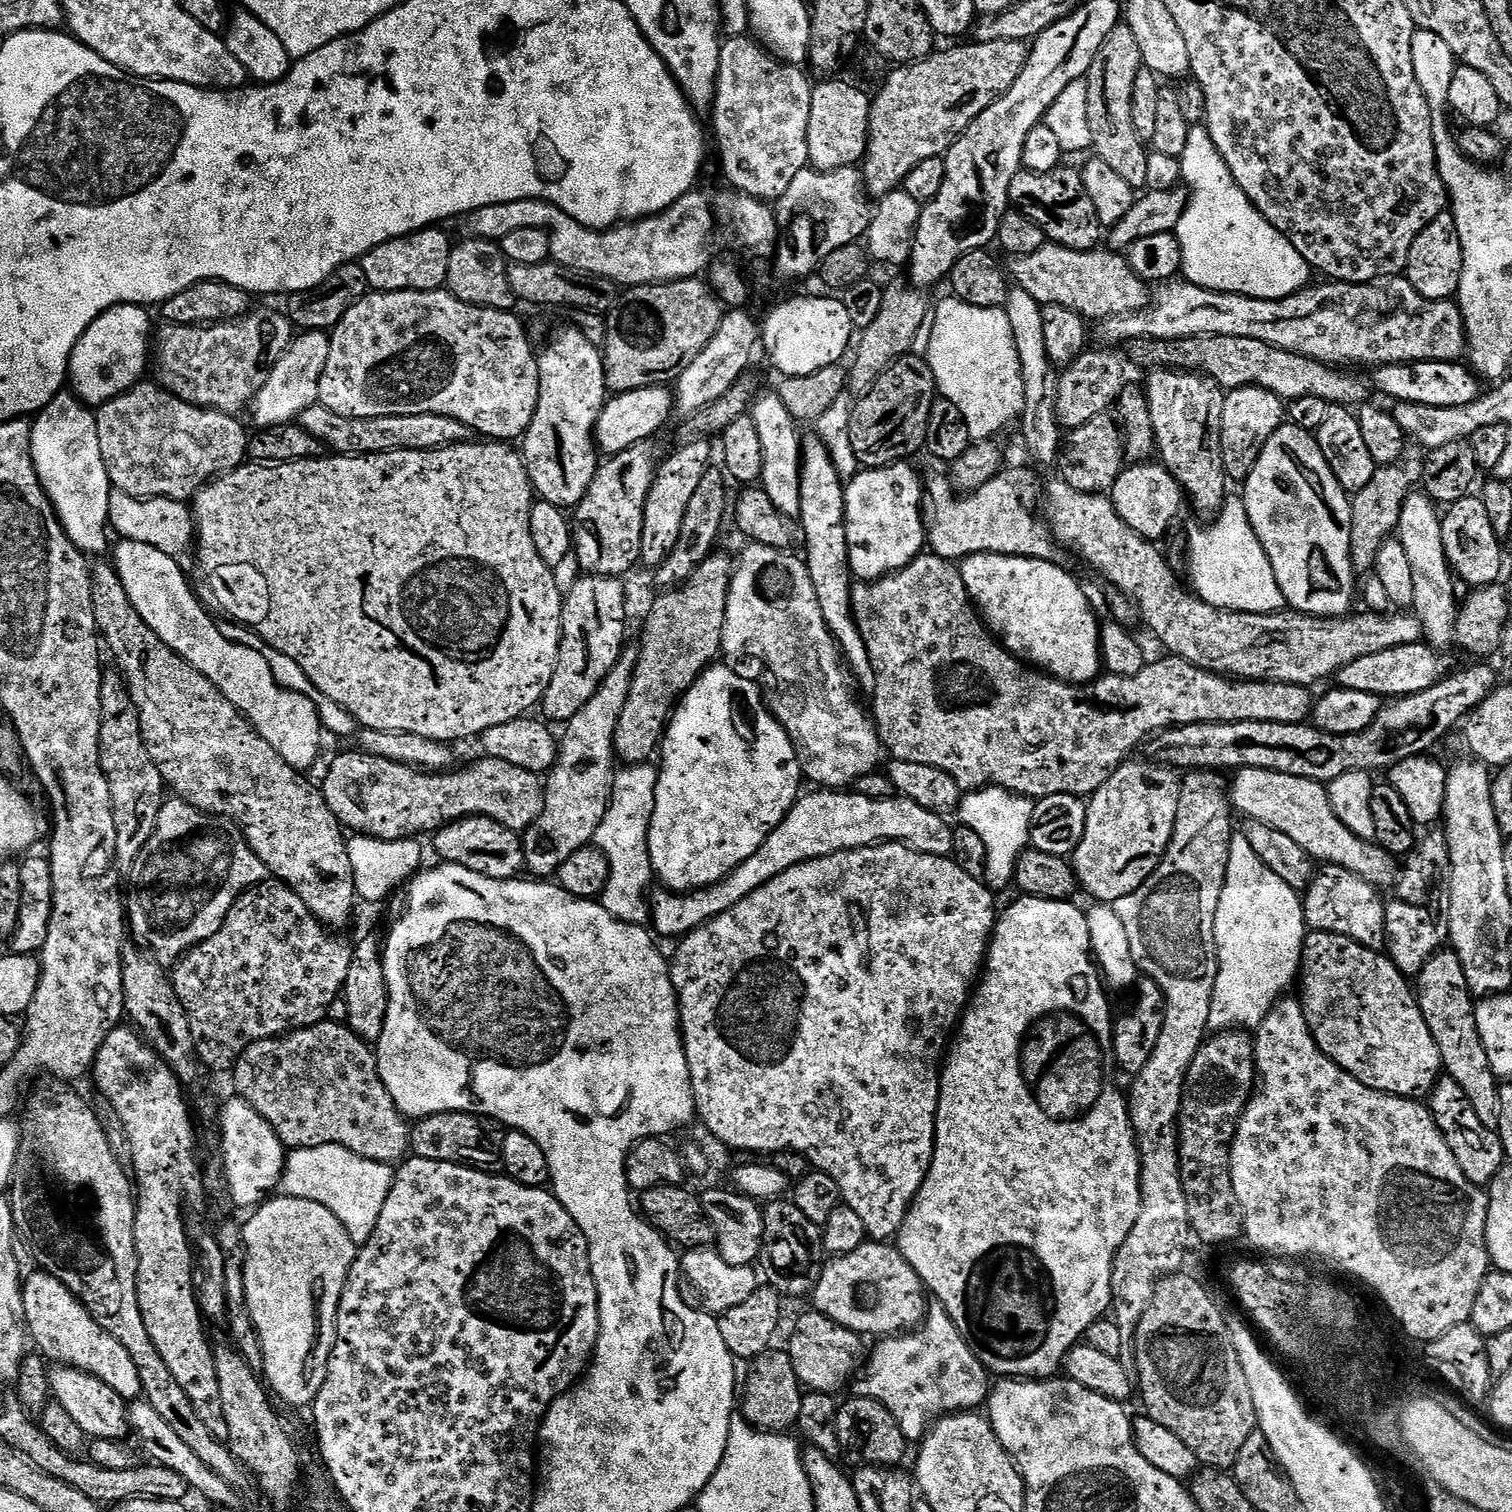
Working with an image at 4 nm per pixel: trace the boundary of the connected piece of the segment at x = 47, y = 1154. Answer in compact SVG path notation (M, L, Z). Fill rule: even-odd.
M55 1078L45 1079L45 1084L40 1084L36 1089L31 1089L30 1095L27 1097L26 1103L22 1108L22 1117L24 1116L24 1124L22 1120L22 1135L20 1137L20 1156L16 1160L16 1172L12 1175L12 1183L10 1185L10 1203L12 1205L12 1217L14 1218L14 1226L16 1227L17 1237L23 1241L28 1249L32 1251L36 1260L37 1269L49 1272L54 1278L58 1278L65 1286L76 1295L77 1300L83 1304L87 1312L96 1319L98 1326L102 1326L102 1330L106 1330L106 1334L110 1334L114 1338L118 1338L118 1342L122 1342L122 1346L126 1346L126 1352L130 1354L130 1358L134 1361L134 1366L138 1369L138 1378L140 1379L140 1390L143 1399L150 1406L154 1406L154 1410L158 1410L158 1415L166 1421L166 1423L178 1433L178 1438L182 1438L182 1442L186 1442L186 1446L190 1446L190 1450L194 1450L195 1456L202 1461L205 1466L210 1466L210 1470L214 1470L214 1474L218 1474L218 1478L222 1478L226 1483L231 1484L233 1488L240 1490L247 1480L250 1480L250 1473L244 1465L238 1462L238 1458L233 1454L231 1448L223 1440L216 1440L214 1434L210 1434L210 1430L206 1426L206 1422L202 1422L202 1418L198 1418L198 1410L194 1410L194 1402L190 1398L190 1394L186 1394L186 1390L182 1390L182 1386L178 1386L178 1378L174 1378L174 1374L170 1374L170 1366L166 1366L166 1362L162 1358L162 1354L158 1354L158 1346L154 1346L154 1338L150 1338L150 1330L146 1330L146 1322L142 1318L142 1310L138 1306L138 1290L136 1289L136 1279L138 1278L138 1258L136 1257L136 1243L134 1242L134 1222L136 1221L136 1206L138 1203L137 1193L134 1191L133 1181L130 1179L129 1173L120 1166L117 1149L113 1148L112 1143L108 1141L108 1134L105 1124L103 1125L96 1112L75 1092L75 1087L69 1086L65 1081Z

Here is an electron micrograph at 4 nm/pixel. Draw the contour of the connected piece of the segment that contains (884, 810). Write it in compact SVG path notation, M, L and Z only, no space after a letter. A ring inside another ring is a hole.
M854 790L812 791L816 792L810 793L809 796L801 795L797 799L791 810L782 818L780 825L766 838L766 842L762 842L760 849L754 854L750 854L750 858L746 858L746 862L742 862L742 866L735 868L724 880L719 880L717 884L709 888L699 888L697 892L653 891L650 896L651 927L657 933L660 931L664 936L683 938L694 929L701 928L706 922L726 914L726 910L738 906L738 902L742 902L742 898L754 894L754 890L758 890L766 882L770 882L770 878L790 870L790 866L798 866L807 860L822 858L835 852L849 852L855 848L871 848L873 844L885 842L899 842L919 852L935 856L948 856L952 851L952 828L950 824L947 824L949 821L936 812L918 806L918 802L910 802L903 798L875 800L866 798Z

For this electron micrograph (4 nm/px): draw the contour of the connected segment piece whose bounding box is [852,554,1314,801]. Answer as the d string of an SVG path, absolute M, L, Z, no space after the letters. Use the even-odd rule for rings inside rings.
M921 554L915 560L911 560L902 570L892 572L889 576L883 576L881 580L874 580L871 582L856 582L852 585L852 616L853 622L857 624L858 634L862 636L862 641L866 644L866 651L869 654L869 662L873 664L874 674L876 675L877 686L875 692L871 693L870 700L872 700L872 708L870 704L870 712L874 717L876 732L880 736L880 742L883 751L887 753L891 759L901 760L902 762L922 762L922 766L934 766L938 770L944 770L946 774L950 774L950 778L954 778L954 782L962 790L975 790L978 788L1005 788L1007 792L1013 792L1019 796L1027 796L1033 801L1041 800L1043 796L1050 794L1070 794L1071 796L1079 796L1081 798L1091 797L1093 792L1096 792L1111 778L1113 772L1125 763L1133 755L1132 748L1139 749L1153 734L1163 732L1165 728L1177 728L1178 726L1186 726L1187 724L1225 724L1226 722L1282 722L1283 724L1303 724L1312 715L1314 707L1314 696L1311 696L1309 689L1303 684L1287 684L1286 682L1266 682L1265 680L1238 680L1222 676L1214 672L1207 672L1201 668L1196 668L1190 662L1186 662L1182 658L1173 656L1171 654L1165 655L1165 660L1156 660L1153 662L1145 663L1142 670L1138 670L1138 674L1133 676L1114 676L1111 674L1101 675L1099 678L1092 681L1090 684L1066 684L1063 680L1058 680L1054 676L1049 676L1039 670L1033 670L1027 663L1021 662L1017 657L1013 656L1003 643L989 629L986 627L983 619L978 615L972 600L968 597L966 590L966 582L962 582L962 574L959 567L953 561L942 558L941 556L934 556L931 554Z

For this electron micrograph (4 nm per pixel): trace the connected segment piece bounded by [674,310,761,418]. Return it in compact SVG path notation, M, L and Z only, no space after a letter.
M748 310L729 311L720 320L718 330L714 338L710 338L708 345L678 373L680 380L674 387L674 408L677 413L684 415L684 418L690 418L694 413L713 404L726 394L745 375L748 363L752 360L752 351L757 350L761 343L761 325L757 317L754 318L748 313Z

